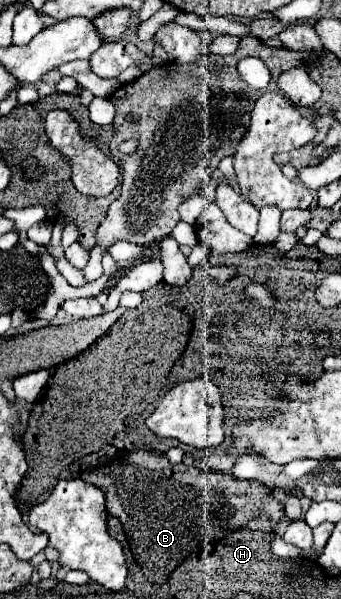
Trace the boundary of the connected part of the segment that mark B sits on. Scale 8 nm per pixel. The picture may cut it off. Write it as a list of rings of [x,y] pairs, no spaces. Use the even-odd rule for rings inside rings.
[[[135,451],[123,457],[121,461],[111,461],[81,477],[97,485],[105,493],[109,515],[117,517],[123,523],[129,549],[137,565],[141,567],[143,575],[151,583],[167,581],[169,573],[193,551],[213,547],[215,541],[225,537],[229,531],[249,525],[253,517],[259,515],[265,519],[273,519],[275,523],[279,523],[279,517],[281,517],[279,503],[259,483],[233,479],[231,475],[223,475],[223,473],[207,473],[197,467],[185,467],[183,463],[171,465],[163,455],[153,455],[147,451]]]

